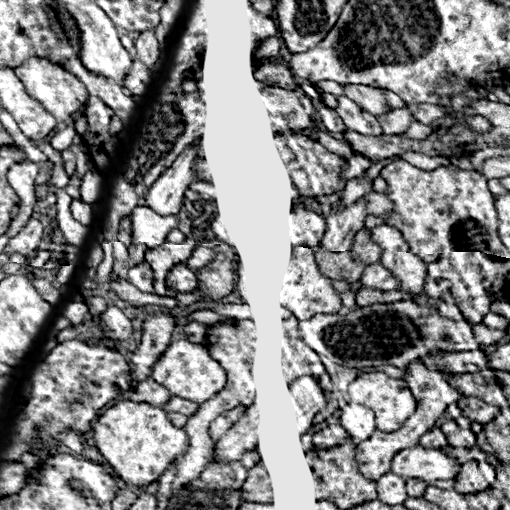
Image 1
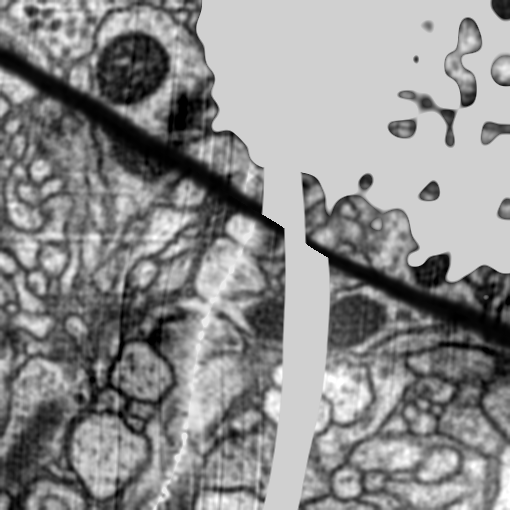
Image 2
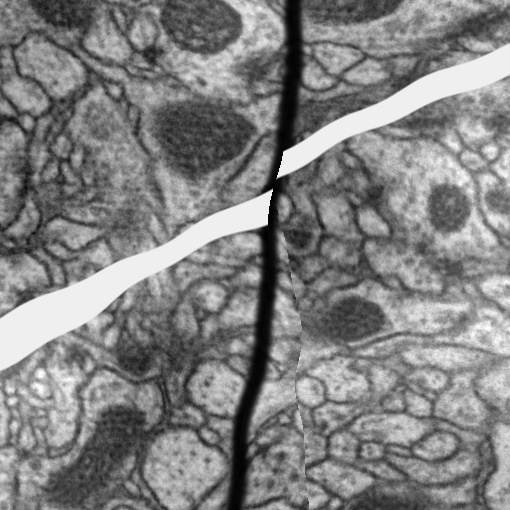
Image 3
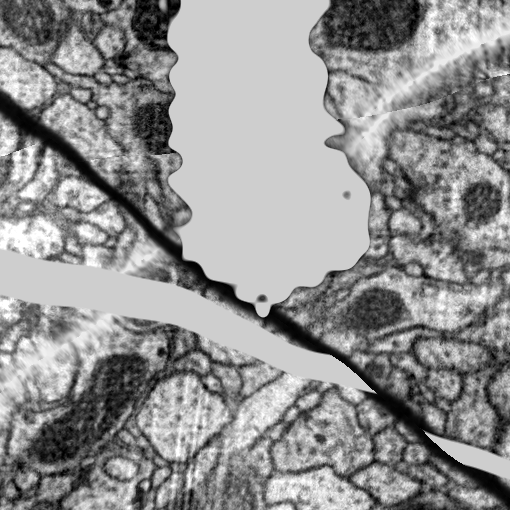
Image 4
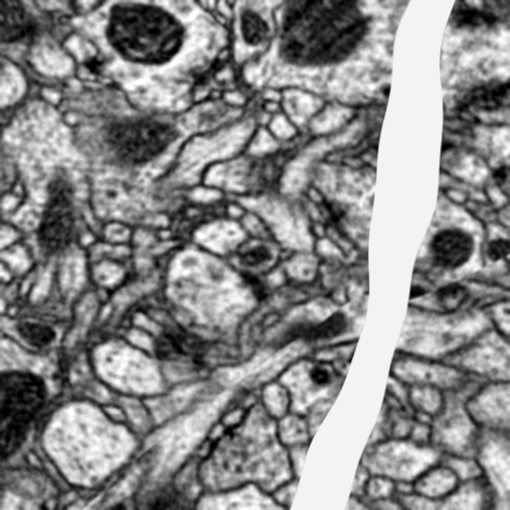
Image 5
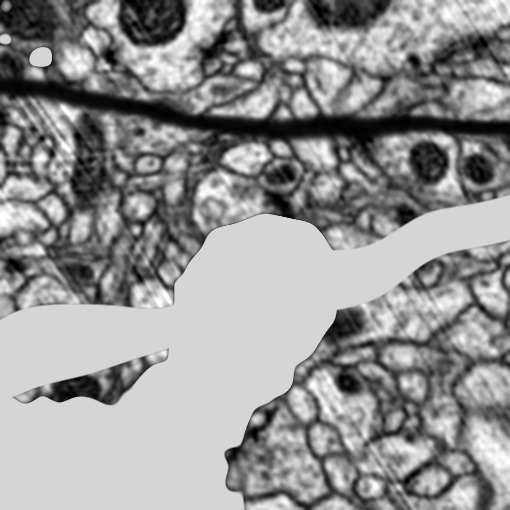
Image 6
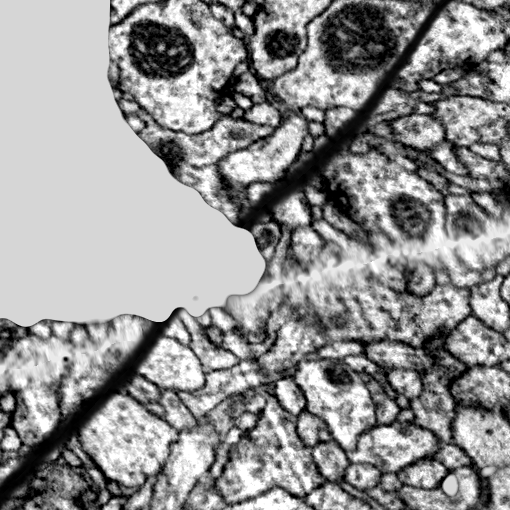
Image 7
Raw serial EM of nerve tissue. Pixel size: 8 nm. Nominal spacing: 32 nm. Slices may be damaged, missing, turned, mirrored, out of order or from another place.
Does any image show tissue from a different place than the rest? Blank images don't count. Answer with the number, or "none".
none

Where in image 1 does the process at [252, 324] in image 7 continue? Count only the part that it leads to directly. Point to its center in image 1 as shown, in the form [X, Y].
[298, 285]

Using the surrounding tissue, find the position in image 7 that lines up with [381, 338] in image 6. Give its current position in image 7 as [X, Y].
[371, 337]

